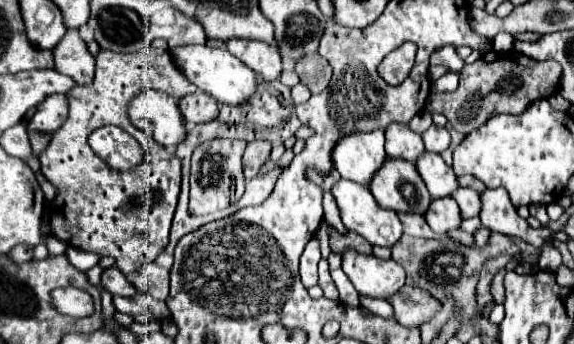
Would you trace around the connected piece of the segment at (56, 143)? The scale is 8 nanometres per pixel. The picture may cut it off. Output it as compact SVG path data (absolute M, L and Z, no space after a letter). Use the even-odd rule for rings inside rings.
M147 46L135 54L117 54L109 50L101 50L97 56L97 72L95 80L91 86L75 86L67 98L69 98L69 118L67 122L51 136L49 146L41 152L39 162L41 162L41 174L55 186L57 196L53 200L53 212L51 212L51 232L55 238L85 250L85 252L95 252L99 256L111 256L117 260L117 266L123 274L139 272L147 260L155 260L167 246L169 238L169 228L171 228L171 218L177 206L177 196L179 196L179 186L181 186L181 162L175 154L169 154L163 146L159 145L147 132L141 128L135 128L131 124L131 118L127 116L127 104L131 100L147 90L147 88L159 88L161 92L167 92L169 96L175 96L181 100L187 94L193 94L197 90L195 84L191 84L183 72L177 68L173 56L169 50L159 50L153 46ZM105 124L115 124L121 126L125 132L131 132L135 136L145 152L145 160L129 172L115 172L111 170L87 144L87 136Z

